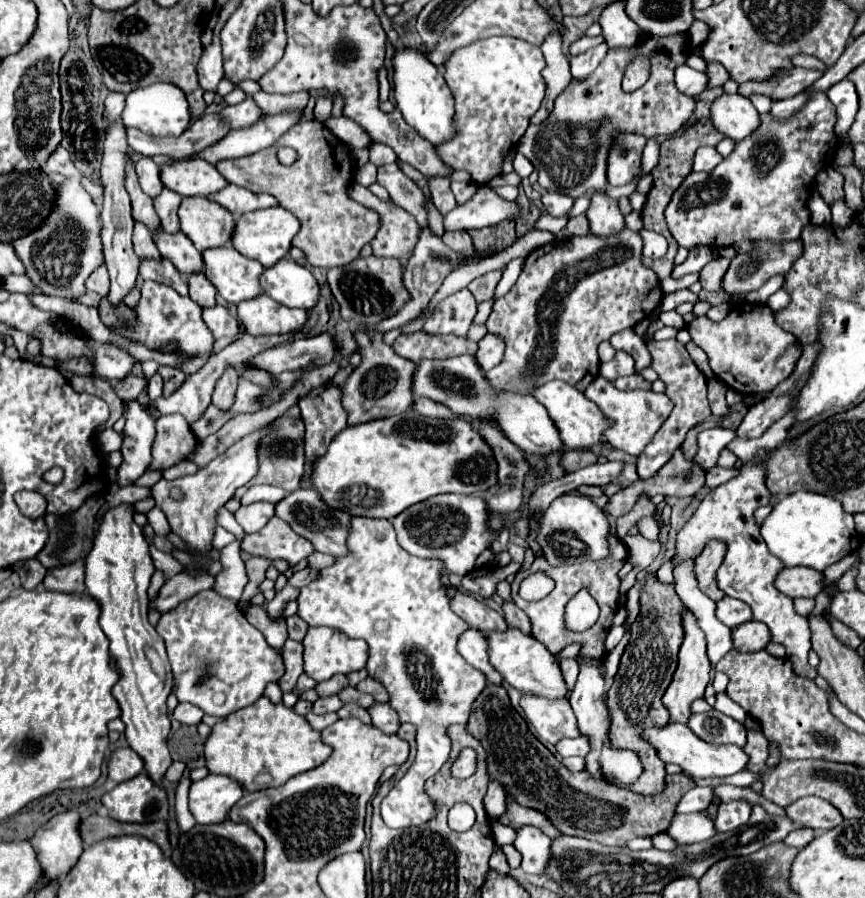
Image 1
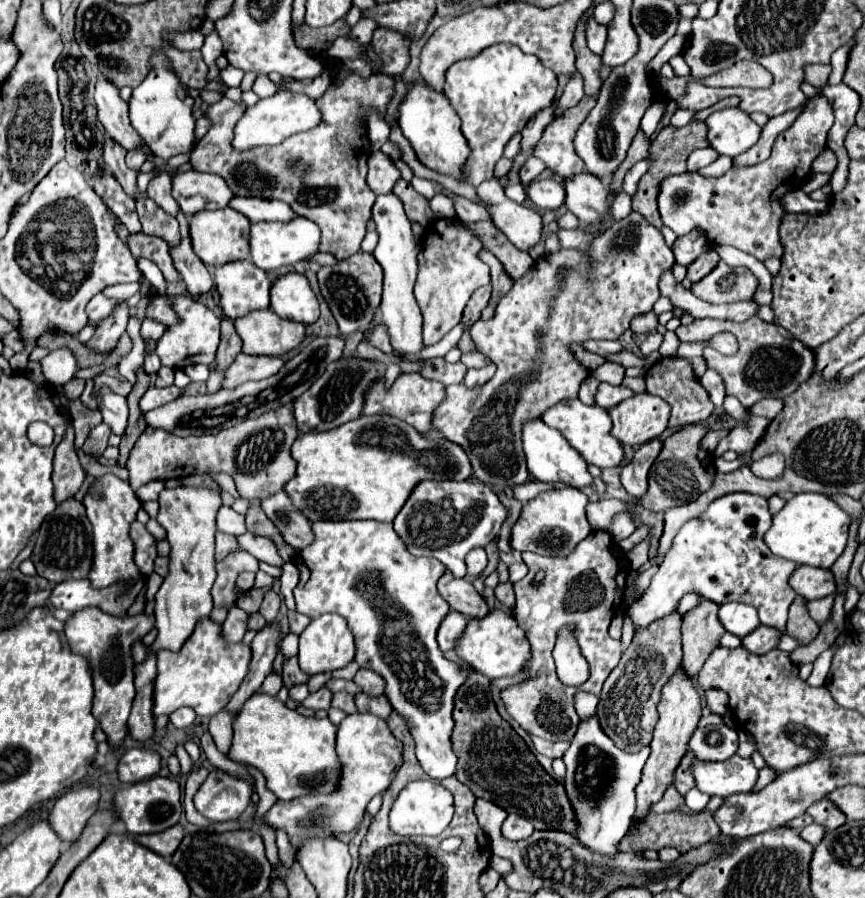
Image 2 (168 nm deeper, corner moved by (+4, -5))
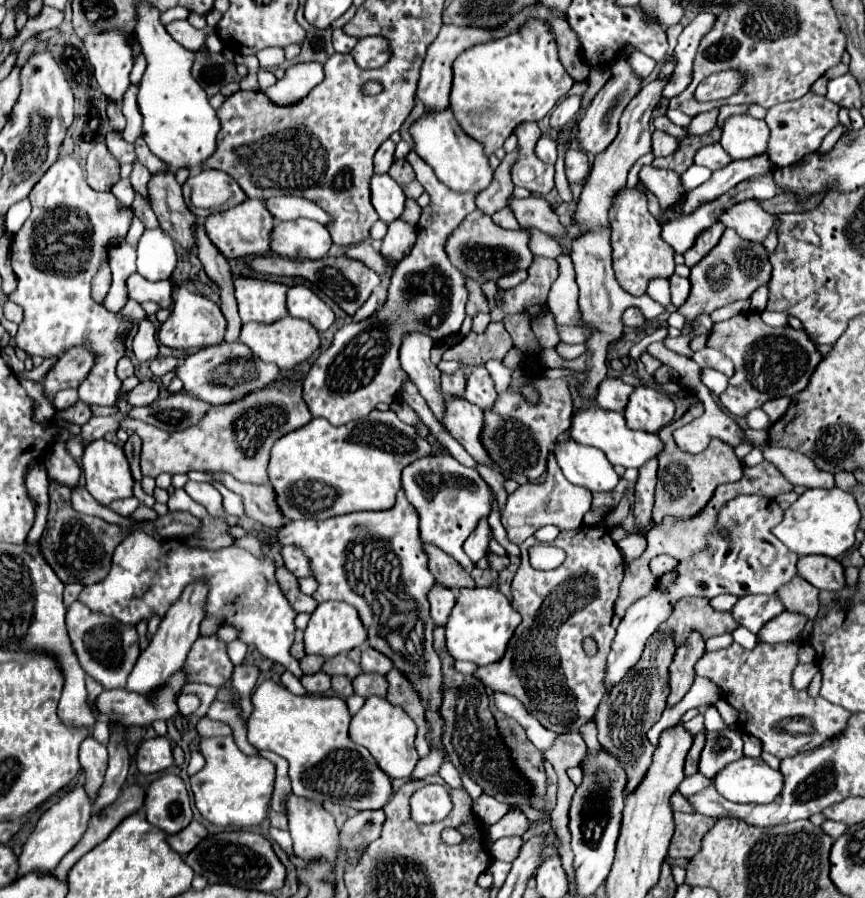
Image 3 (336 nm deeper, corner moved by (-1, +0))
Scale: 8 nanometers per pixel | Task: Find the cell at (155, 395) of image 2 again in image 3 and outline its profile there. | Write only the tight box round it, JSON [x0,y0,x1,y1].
[128,380,160,406]

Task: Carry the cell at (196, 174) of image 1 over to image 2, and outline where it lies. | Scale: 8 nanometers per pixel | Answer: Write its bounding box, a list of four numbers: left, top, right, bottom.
[173,171,233,217]

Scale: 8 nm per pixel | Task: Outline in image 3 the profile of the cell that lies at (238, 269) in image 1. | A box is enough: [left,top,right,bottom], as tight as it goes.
[234,276,286,322]

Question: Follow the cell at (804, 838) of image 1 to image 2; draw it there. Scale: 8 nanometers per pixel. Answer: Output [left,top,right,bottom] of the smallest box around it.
[801,823,827,845]

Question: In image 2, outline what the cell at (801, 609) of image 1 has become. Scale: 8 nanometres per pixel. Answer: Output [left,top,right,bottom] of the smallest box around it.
[807,595,833,625]

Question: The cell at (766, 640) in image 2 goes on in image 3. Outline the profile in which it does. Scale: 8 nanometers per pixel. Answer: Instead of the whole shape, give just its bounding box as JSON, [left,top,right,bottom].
[758,612,806,644]

